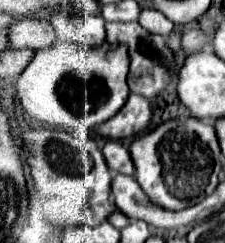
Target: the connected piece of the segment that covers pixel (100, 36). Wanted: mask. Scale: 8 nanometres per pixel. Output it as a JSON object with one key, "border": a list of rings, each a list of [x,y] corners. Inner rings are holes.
{"border":[[[53,16],[51,24],[59,40],[77,42],[87,48],[105,44],[105,20],[101,16]]]}

